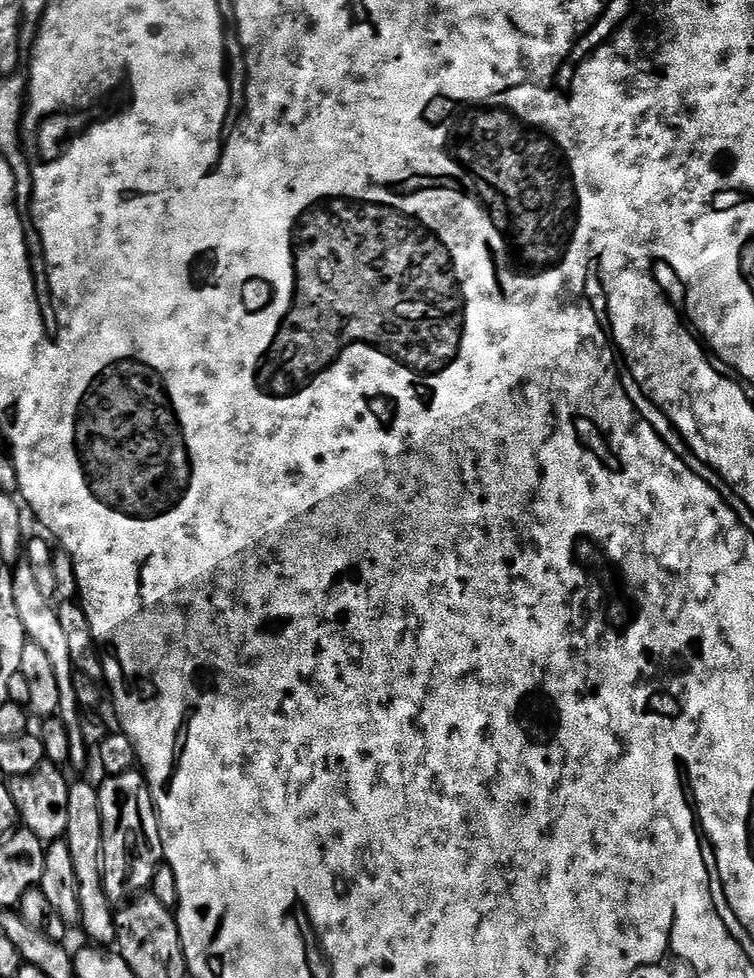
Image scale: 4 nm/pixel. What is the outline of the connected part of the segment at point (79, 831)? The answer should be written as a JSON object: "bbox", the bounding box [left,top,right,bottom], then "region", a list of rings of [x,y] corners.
{"bbox":[64,780,116,946],"region":[[[80,780],[69,783],[70,819],[66,821],[64,841],[70,846],[74,875],[78,877],[79,927],[96,946],[112,946],[116,942],[116,912],[104,889],[104,847],[102,846],[102,810],[100,790],[95,783]]]}

